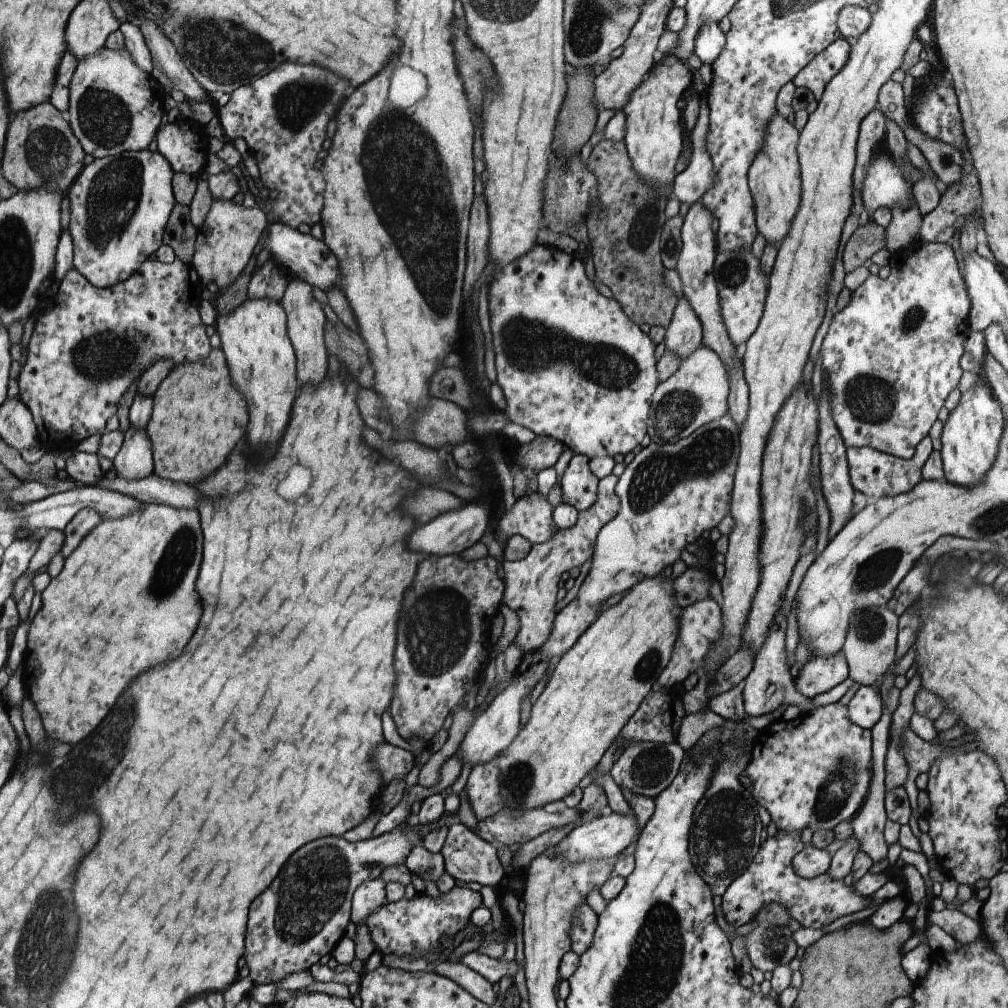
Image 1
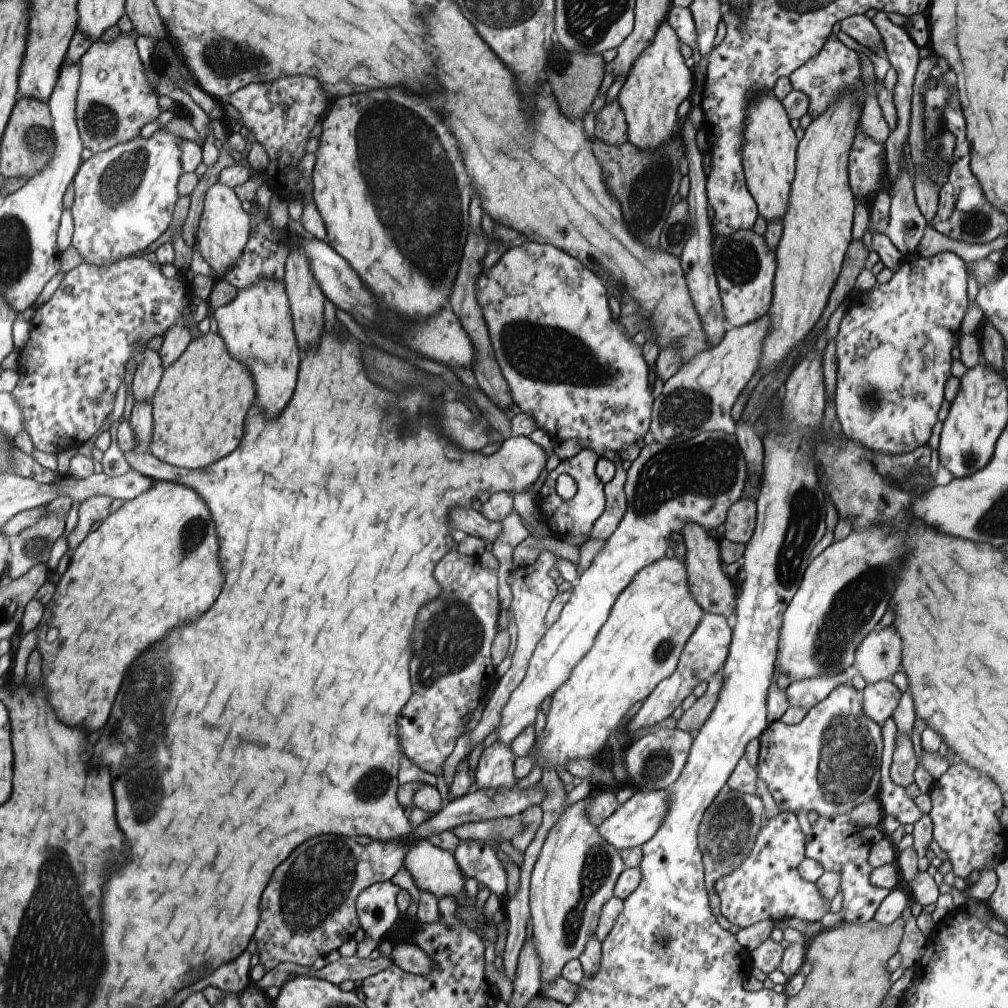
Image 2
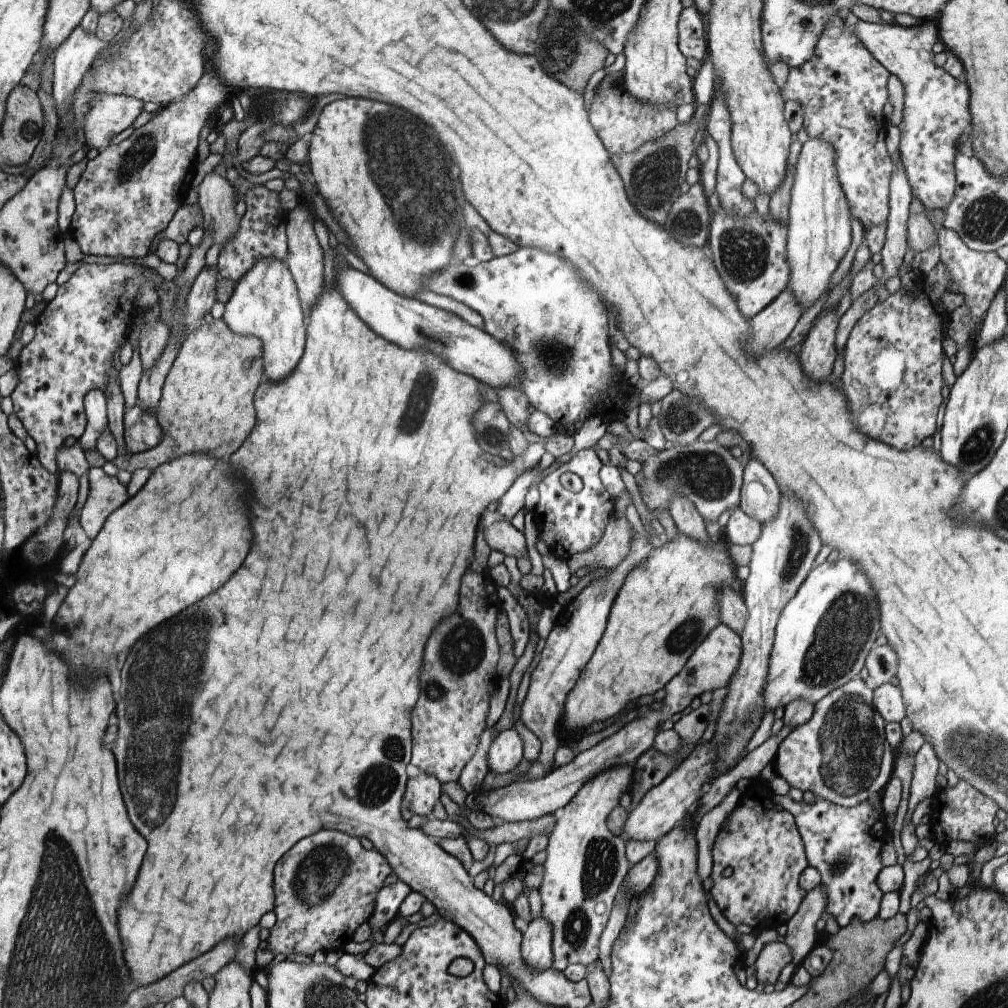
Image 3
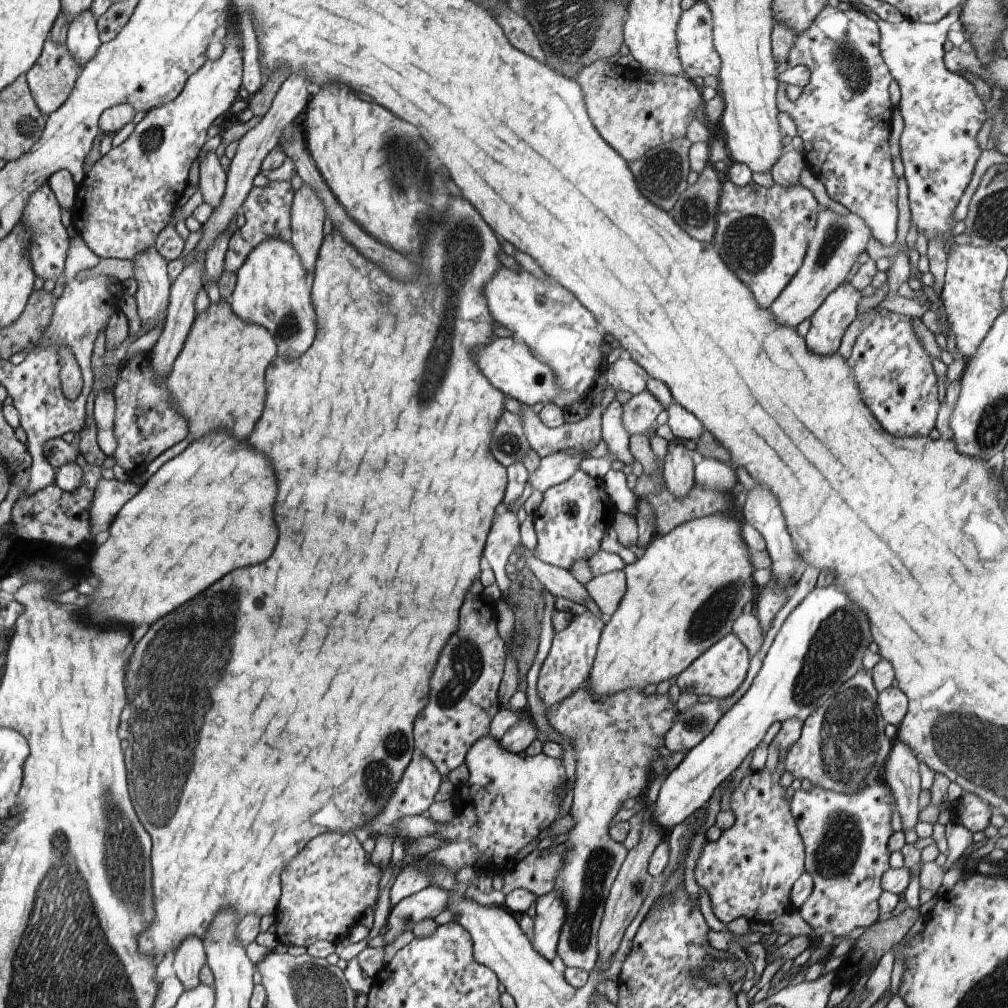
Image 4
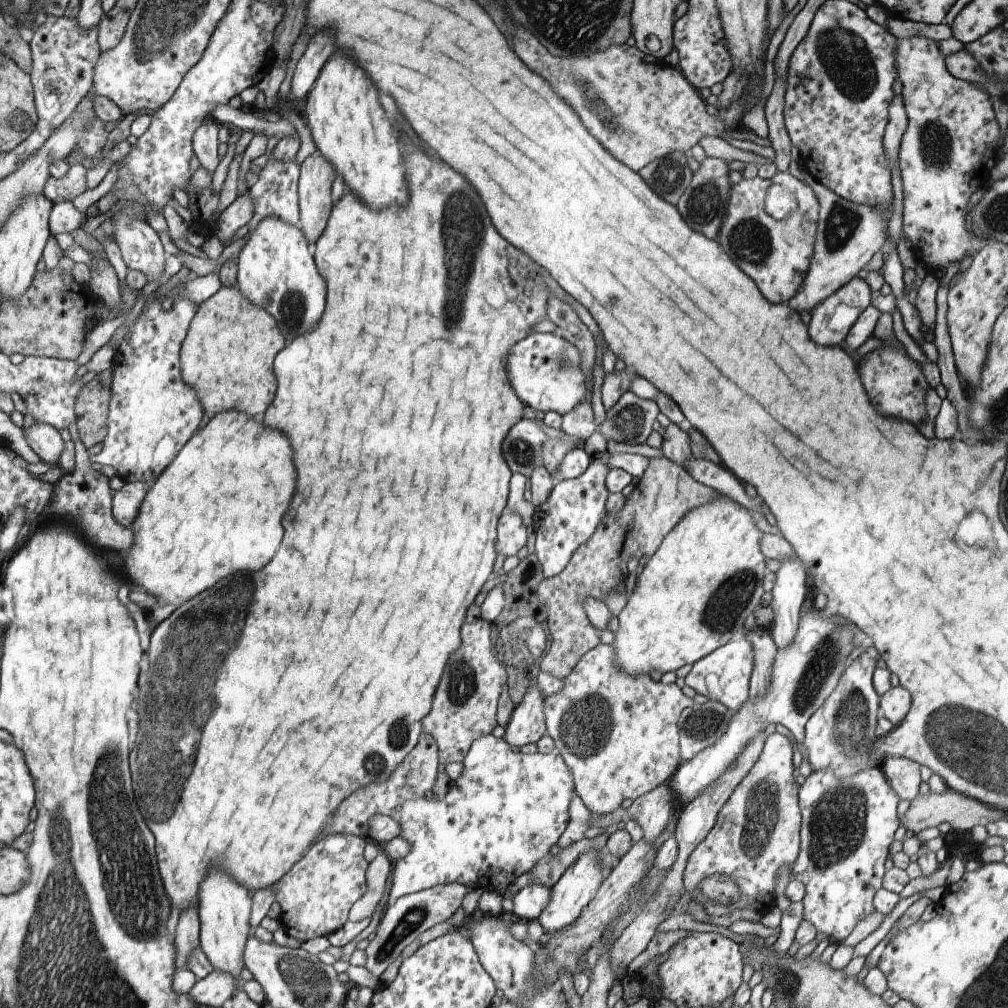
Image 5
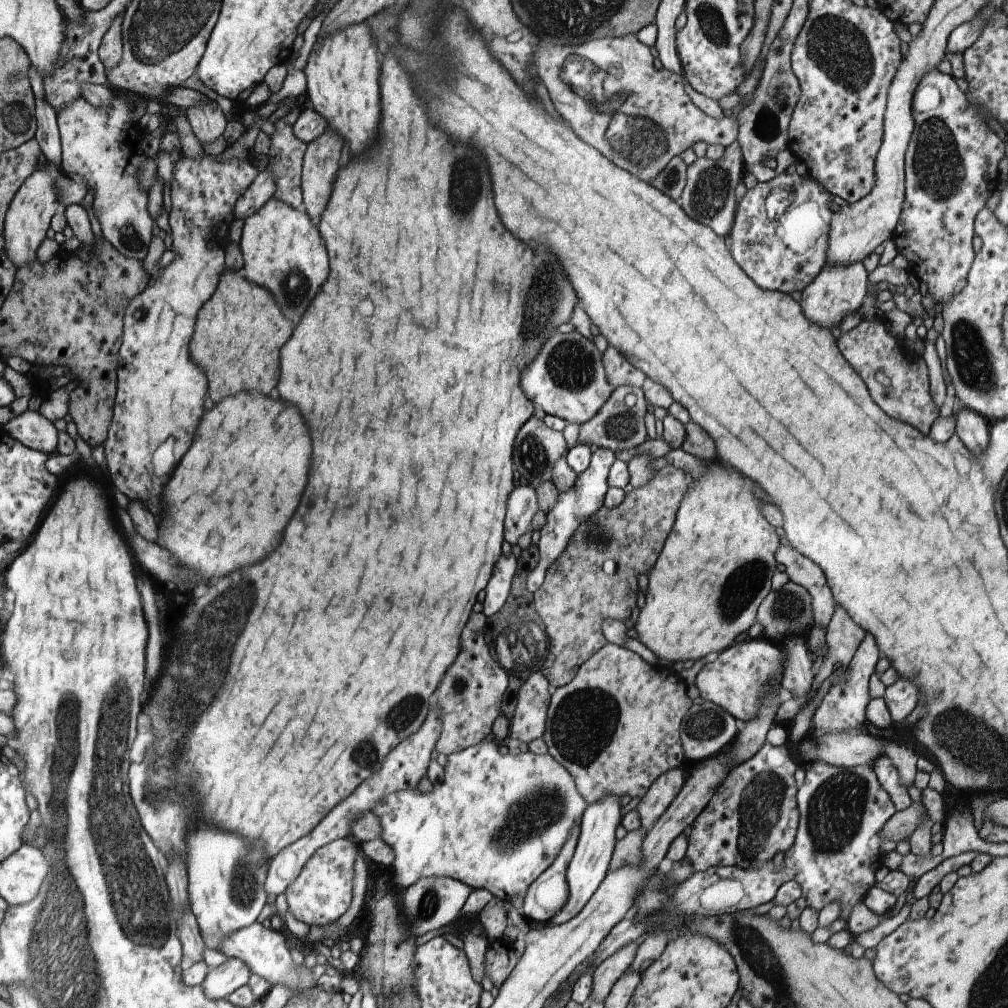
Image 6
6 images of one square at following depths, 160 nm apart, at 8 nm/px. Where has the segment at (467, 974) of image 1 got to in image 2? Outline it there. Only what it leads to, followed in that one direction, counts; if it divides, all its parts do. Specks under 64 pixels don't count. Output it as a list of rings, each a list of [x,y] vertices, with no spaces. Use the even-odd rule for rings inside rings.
[[[398,940],[393,944],[391,959],[412,974],[428,974],[434,966],[433,960],[408,940]]]

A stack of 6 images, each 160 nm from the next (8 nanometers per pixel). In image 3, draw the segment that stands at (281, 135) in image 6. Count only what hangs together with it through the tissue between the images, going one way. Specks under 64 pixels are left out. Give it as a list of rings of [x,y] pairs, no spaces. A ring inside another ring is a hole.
[[[254,185],[245,193],[242,199],[246,211],[240,219],[239,229],[225,242],[219,254],[217,269],[220,278],[238,282],[256,262],[265,260],[266,257],[286,260],[289,254],[288,212],[282,207],[278,196],[279,193],[269,190],[265,185]]]

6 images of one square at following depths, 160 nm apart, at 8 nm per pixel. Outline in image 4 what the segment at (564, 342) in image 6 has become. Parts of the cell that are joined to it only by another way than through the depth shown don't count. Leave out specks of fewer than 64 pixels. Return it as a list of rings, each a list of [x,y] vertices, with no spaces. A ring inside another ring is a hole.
[[[514,336],[498,337],[491,343],[477,347],[476,364],[494,388],[503,392],[505,396],[511,396],[529,407],[534,406],[534,404],[552,403],[559,395],[559,386],[557,385],[557,382],[554,381],[553,374],[549,369],[549,366],[540,362],[538,359],[535,359],[535,356],[531,353],[528,345],[524,341],[516,341]]]

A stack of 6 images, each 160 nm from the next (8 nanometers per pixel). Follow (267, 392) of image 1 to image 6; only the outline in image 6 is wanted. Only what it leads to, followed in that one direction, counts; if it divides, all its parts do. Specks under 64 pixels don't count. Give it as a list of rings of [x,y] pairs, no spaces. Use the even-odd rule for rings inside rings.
[[[270,197],[252,216],[245,218],[243,235],[241,237],[241,249],[245,260],[242,270],[244,274],[255,283],[265,286],[273,291],[277,298],[281,311],[294,322],[294,326],[300,322],[302,314],[310,306],[316,294],[320,294],[320,288],[324,280],[328,280],[329,251],[325,243],[325,236],[318,230],[316,220],[308,211],[295,209],[289,202],[280,197]]]

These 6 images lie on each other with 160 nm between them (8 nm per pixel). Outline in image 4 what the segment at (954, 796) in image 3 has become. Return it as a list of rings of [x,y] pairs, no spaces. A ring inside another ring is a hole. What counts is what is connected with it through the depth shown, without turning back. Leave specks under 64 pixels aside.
[[[963,793],[957,804],[958,816],[954,820],[979,837],[981,831],[990,825],[992,807],[972,793]]]

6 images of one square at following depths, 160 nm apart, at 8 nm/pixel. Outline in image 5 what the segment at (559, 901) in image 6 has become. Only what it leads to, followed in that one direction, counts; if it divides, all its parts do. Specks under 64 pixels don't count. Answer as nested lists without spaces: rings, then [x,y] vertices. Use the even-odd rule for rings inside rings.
[[[576,792],[570,804],[568,804],[568,814],[569,821],[566,830],[564,830],[557,842],[561,849],[565,849],[572,843],[582,840],[594,832],[592,825],[590,825],[590,817],[594,812],[590,812]],[[529,885],[520,890],[512,899],[514,910],[511,917],[515,920],[536,920],[551,899],[551,888],[546,885]]]

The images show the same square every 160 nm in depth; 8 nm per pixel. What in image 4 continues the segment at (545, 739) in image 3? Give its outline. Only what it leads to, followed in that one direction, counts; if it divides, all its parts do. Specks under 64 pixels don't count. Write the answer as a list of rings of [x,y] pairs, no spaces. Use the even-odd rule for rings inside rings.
[[[589,611],[575,615],[567,628],[553,636],[551,648],[541,666],[536,685],[539,703],[543,702],[546,710],[552,709],[585,684],[592,670],[604,627],[605,623]]]

